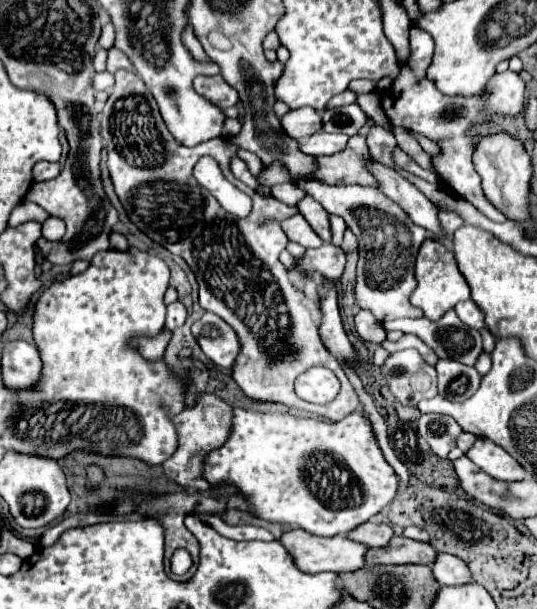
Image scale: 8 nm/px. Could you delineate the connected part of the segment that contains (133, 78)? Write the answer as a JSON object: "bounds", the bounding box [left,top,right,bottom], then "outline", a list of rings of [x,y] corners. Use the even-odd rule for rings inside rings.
{"bounds":[101,69,359,423],"outline":[[[119,69],[115,73],[115,89],[105,103],[101,129],[101,135],[109,137],[107,167],[115,193],[119,195],[129,219],[153,241],[169,249],[173,255],[181,255],[189,263],[199,277],[201,307],[217,313],[223,321],[235,327],[241,339],[241,353],[233,367],[233,379],[243,393],[253,401],[281,403],[285,407],[321,415],[333,423],[355,411],[359,407],[359,399],[353,385],[349,383],[343,367],[339,367],[337,359],[331,359],[331,353],[323,347],[317,323],[303,303],[303,293],[289,281],[289,271],[279,261],[279,253],[289,241],[279,223],[285,217],[295,215],[297,209],[277,201],[275,197],[259,195],[237,181],[229,163],[237,155],[239,147],[229,145],[225,137],[211,139],[191,149],[175,143],[159,115],[159,107],[151,91],[135,71]],[[203,155],[215,157],[223,175],[253,199],[253,211],[247,219],[229,215],[219,201],[197,183],[193,167]],[[315,365],[331,369],[341,381],[341,391],[331,403],[307,403],[293,391],[297,375]]]}

